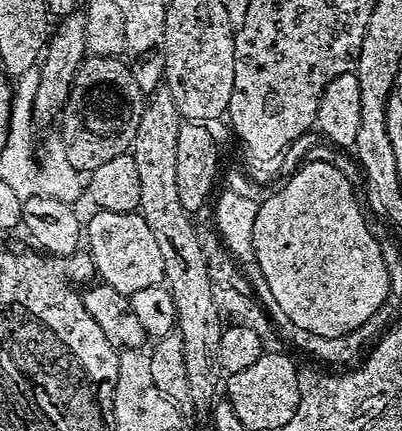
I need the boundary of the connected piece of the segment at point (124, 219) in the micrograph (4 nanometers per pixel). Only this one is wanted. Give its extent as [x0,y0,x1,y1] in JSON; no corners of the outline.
[84,209,166,296]

